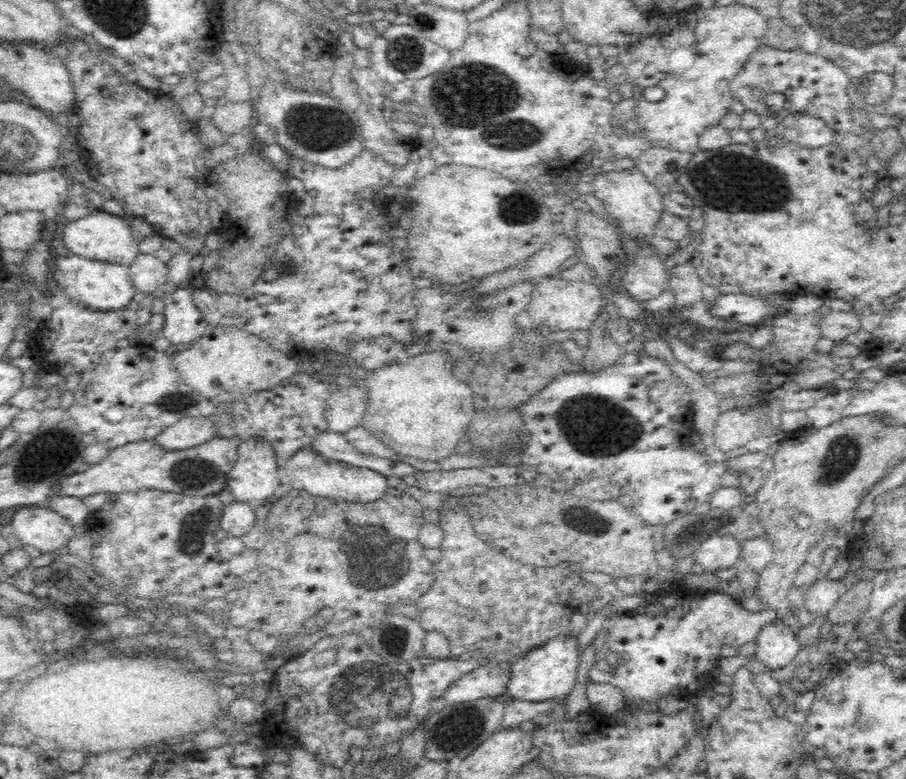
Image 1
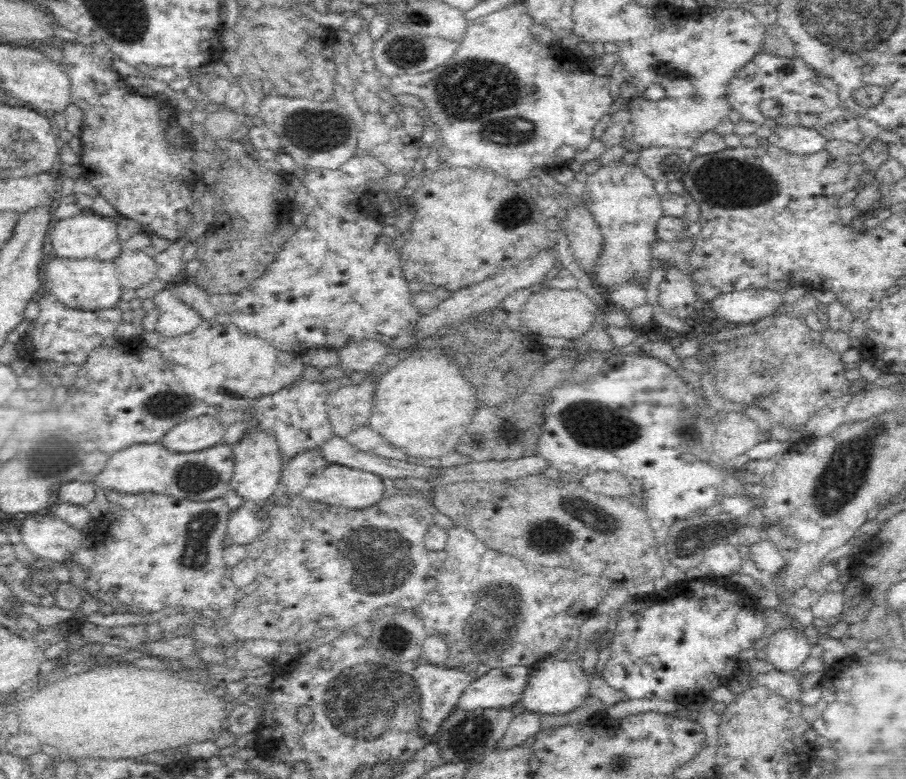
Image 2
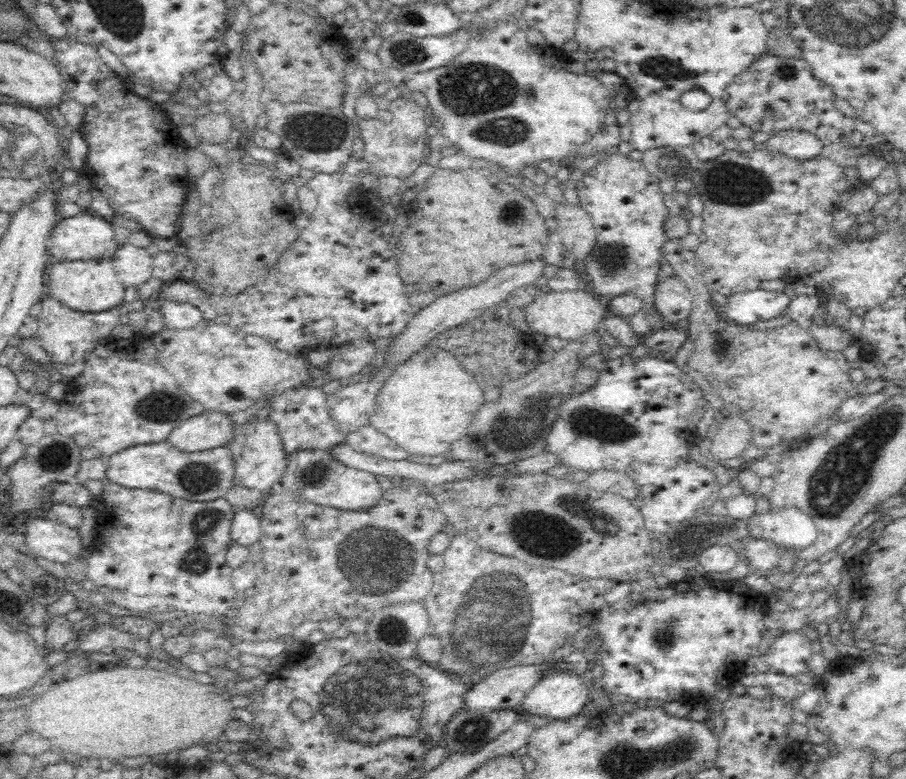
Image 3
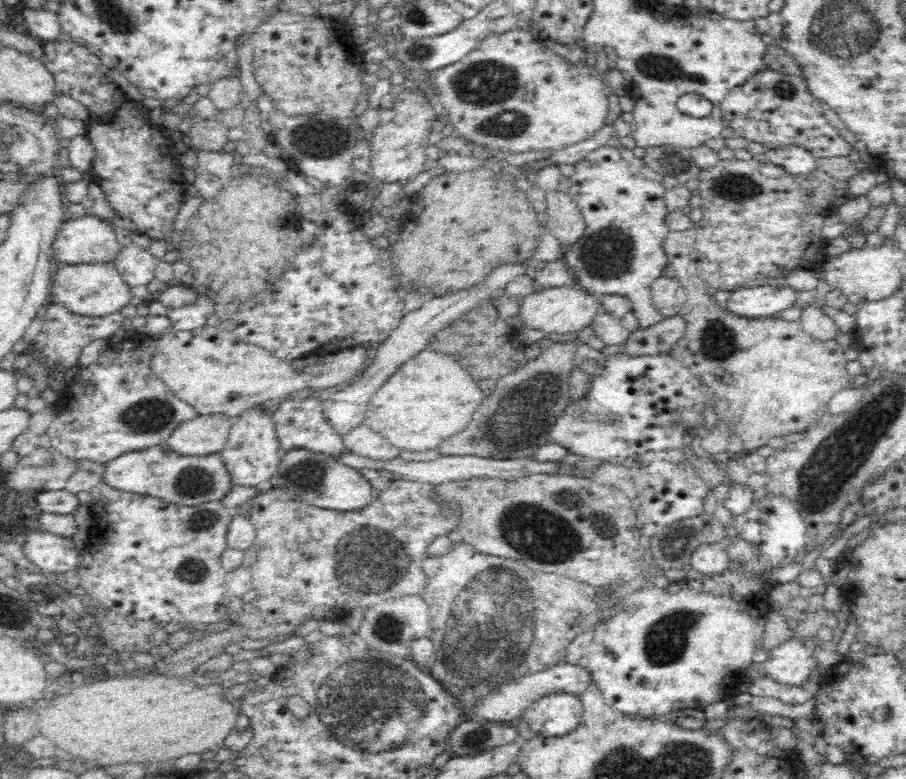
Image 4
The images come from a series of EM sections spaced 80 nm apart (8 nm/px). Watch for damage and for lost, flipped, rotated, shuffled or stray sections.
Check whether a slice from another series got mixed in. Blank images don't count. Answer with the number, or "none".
none

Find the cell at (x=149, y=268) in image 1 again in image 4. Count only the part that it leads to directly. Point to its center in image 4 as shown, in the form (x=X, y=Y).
(x=136, y=265)

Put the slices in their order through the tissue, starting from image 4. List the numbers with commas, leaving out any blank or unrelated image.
4, 3, 2, 1

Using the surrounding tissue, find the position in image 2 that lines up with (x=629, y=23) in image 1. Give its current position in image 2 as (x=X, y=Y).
(x=634, y=18)

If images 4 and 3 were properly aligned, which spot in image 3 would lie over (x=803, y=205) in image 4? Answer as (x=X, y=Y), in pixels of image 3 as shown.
(x=805, y=202)

